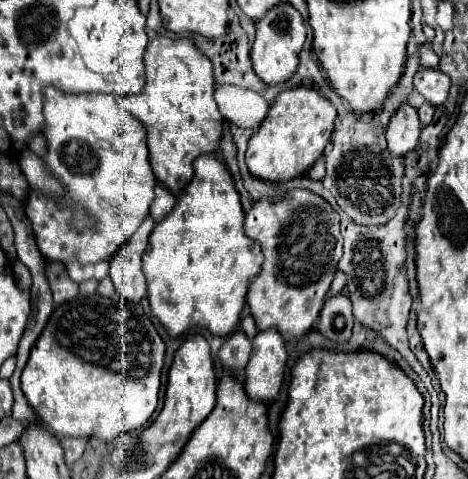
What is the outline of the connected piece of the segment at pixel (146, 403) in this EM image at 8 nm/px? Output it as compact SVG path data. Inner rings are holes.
M99 293L77 295L53 309L23 369L21 391L31 407L35 407L41 423L57 437L99 437L101 441L113 441L123 431L141 429L157 409L163 357L165 343L141 305L121 297L101 297Z

